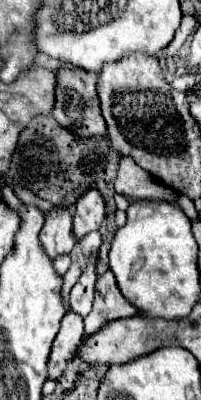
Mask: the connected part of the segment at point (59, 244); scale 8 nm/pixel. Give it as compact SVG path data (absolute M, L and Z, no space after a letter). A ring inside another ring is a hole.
M51 209L51 213L45 219L45 225L39 233L39 241L51 261L55 261L59 255L69 255L77 243L77 239L73 237L71 211L69 209Z

